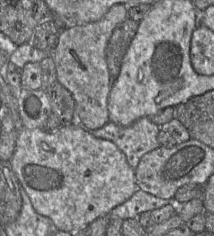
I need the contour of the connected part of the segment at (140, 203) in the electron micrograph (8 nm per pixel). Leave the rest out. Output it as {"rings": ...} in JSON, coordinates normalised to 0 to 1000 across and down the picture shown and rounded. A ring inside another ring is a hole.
{"rings":[[[640,805],[612,839],[579,860],[542,873],[505,907],[514,932],[528,928],[626,928],[668,898],[706,898],[771,869],[799,864],[818,877],[850,864],[827,864],[808,843],[752,843],[706,826],[678,809]]]}

